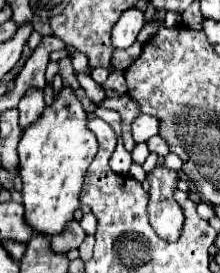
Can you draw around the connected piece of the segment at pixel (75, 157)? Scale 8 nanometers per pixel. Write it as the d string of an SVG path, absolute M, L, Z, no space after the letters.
M64 85L54 101L46 105L40 119L24 129L18 145L20 177L24 181L24 217L34 231L56 235L74 217L74 211L80 205L78 197L82 191L84 173L92 163L96 151L98 139L88 129L88 115L74 89Z

